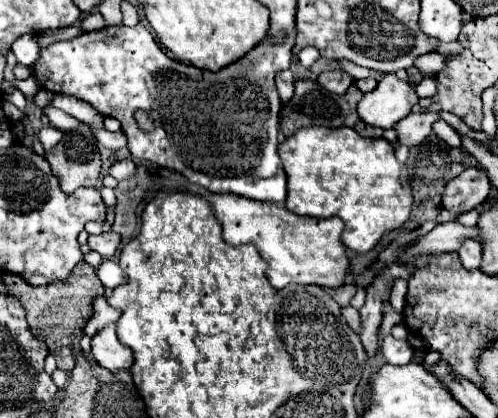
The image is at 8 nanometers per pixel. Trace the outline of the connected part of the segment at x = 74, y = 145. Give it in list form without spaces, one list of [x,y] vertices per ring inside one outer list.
[[[80,127],[64,133],[62,141],[46,153],[52,175],[58,177],[64,193],[74,193],[78,187],[96,187],[102,161],[94,143],[92,133]]]

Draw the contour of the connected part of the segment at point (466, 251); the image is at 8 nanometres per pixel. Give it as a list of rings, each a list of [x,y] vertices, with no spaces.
[[[464,241],[464,245],[460,247],[458,251],[460,259],[462,259],[462,265],[466,269],[478,269],[480,267],[480,261],[482,261],[482,245],[478,241]]]

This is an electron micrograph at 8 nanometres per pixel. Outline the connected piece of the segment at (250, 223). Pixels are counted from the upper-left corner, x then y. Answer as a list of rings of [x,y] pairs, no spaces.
[[[208,195],[216,219],[222,223],[222,237],[230,245],[252,243],[266,259],[266,277],[272,287],[282,289],[288,283],[318,285],[326,289],[338,289],[346,283],[350,271],[350,259],[346,247],[340,241],[344,223],[338,217],[312,219],[288,211],[284,205],[260,203],[236,195]]]

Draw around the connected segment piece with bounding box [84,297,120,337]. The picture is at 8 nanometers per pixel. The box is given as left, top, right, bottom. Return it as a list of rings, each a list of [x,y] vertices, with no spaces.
[[[98,297],[98,299],[94,301],[94,315],[92,315],[92,319],[86,323],[86,327],[84,327],[84,335],[88,335],[88,337],[96,335],[98,329],[104,329],[106,323],[118,321],[118,317],[120,317],[120,313],[118,313],[116,309],[112,309],[112,307],[106,303],[104,297]]]

